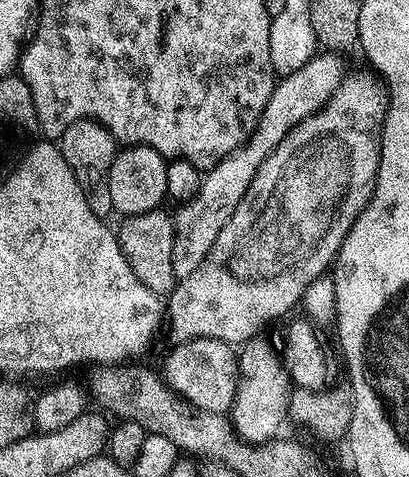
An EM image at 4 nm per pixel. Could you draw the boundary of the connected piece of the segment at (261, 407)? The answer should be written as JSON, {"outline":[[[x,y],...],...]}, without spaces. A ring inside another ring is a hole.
{"outline":[[[257,335],[245,341],[238,349],[238,376],[236,398],[230,410],[230,420],[241,438],[260,444],[271,441],[289,420],[288,408],[294,392],[288,368],[284,366],[281,354],[267,341],[267,336]]]}

